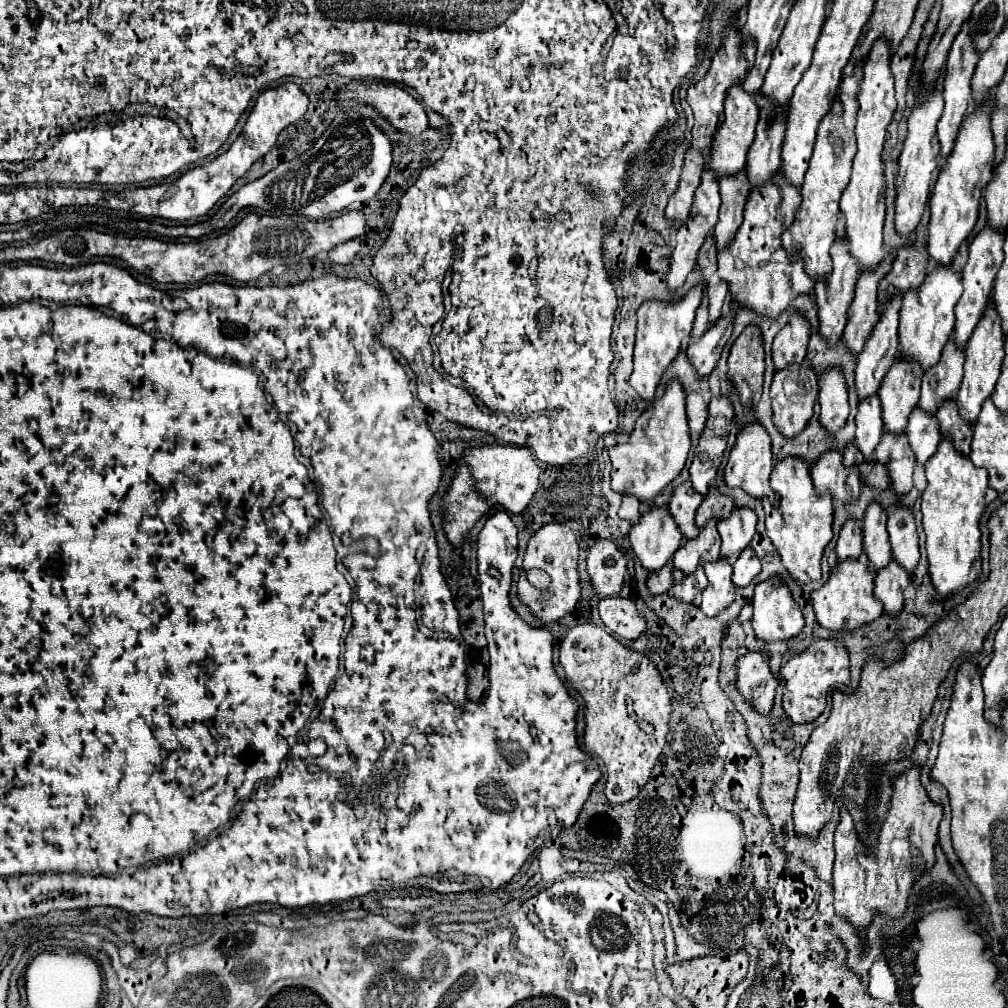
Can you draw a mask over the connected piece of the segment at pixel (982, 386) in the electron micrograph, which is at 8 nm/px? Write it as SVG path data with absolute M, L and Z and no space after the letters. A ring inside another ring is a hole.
M989 298L989 310L985 310L985 318L977 324L977 330L973 330L973 338L969 338L969 342L965 344L965 364L963 364L963 382L961 388L957 392L957 406L959 406L959 414L967 420L967 422L975 422L979 412L981 412L981 404L993 394L999 372L1001 372L1001 362L1003 362L1003 334L1001 334L1001 318L997 318L997 310L993 310L993 302Z

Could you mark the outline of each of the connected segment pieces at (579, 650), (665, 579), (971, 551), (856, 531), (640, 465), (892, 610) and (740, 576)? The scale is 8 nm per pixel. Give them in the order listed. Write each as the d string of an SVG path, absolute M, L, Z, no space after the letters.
M581 624L577 628L571 628L565 640L561 642L559 650L559 662L563 664L567 680L585 700L585 748L591 754L597 754L607 766L609 778L605 782L605 796L613 804L629 802L639 796L641 788L651 778L651 768L659 760L663 746L667 742L669 716L673 712L673 706L663 676L645 654L625 648L617 638L613 638L609 632L605 632L603 626L599 628L597 624Z
M669 562L669 566L657 570L657 574L649 574L647 586L649 586L651 594L661 594L673 586L677 576L679 576L679 570L673 566L673 562Z
M943 438L937 452L925 462L927 488L921 494L921 512L923 512L923 530L927 536L927 554L929 554L929 574L935 590L941 598L947 598L951 592L963 590L967 584L975 582L981 572L979 556L979 516L997 498L997 492L989 486L989 474L973 466L973 462L953 450L953 442Z
M847 520L839 532L837 540L837 556L839 560L843 558L857 558L863 550L863 532L861 526L855 520Z
M673 378L665 386L665 394L659 400L653 400L649 408L635 422L633 432L627 442L617 442L609 448L611 456L611 486L621 494L633 494L641 502L651 502L671 480L679 476L687 462L691 448L687 410L685 410L685 388Z
M889 562L889 566L885 566L885 570L877 570L877 578L875 578L875 596L883 602L885 612L889 612L891 616L897 616L903 608L903 590L909 586L911 576L901 570L901 566L897 566L897 562Z
M747 546L733 564L733 584L747 586L759 572L761 572L761 562L757 554L751 550L751 546Z

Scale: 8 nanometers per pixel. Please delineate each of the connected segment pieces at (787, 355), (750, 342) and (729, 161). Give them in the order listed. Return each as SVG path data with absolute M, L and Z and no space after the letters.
M793 312L789 322L777 332L773 340L773 364L775 370L785 368L791 362L803 362L811 336L811 324L801 312Z
M747 326L733 342L729 354L729 376L745 406L755 406L761 398L765 372L763 334L759 326Z
M741 84L731 86L729 94L725 98L725 122L717 128L717 134L713 136L711 146L711 168L717 176L721 174L737 174L745 168L745 158L749 152L749 146L755 138L755 124L759 120L759 108L751 94L747 94Z

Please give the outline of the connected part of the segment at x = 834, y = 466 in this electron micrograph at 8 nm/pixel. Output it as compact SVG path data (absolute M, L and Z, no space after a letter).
M827 450L811 468L811 478L817 492L831 492L837 500L855 500L859 496L861 478L857 468L843 466L843 454L839 450Z

